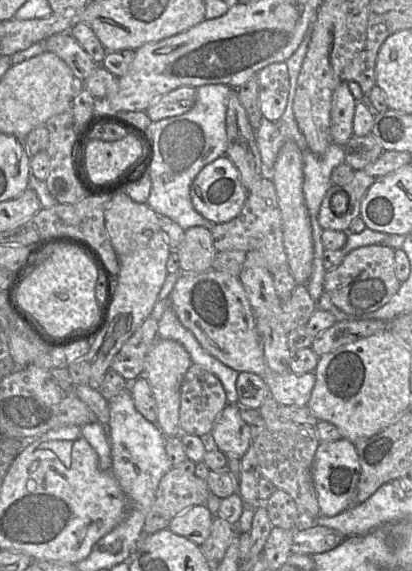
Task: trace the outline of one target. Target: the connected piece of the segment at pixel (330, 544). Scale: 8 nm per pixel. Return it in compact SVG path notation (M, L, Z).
M315 525L306 529L294 530L292 553L314 555L337 547L345 536L338 530Z

